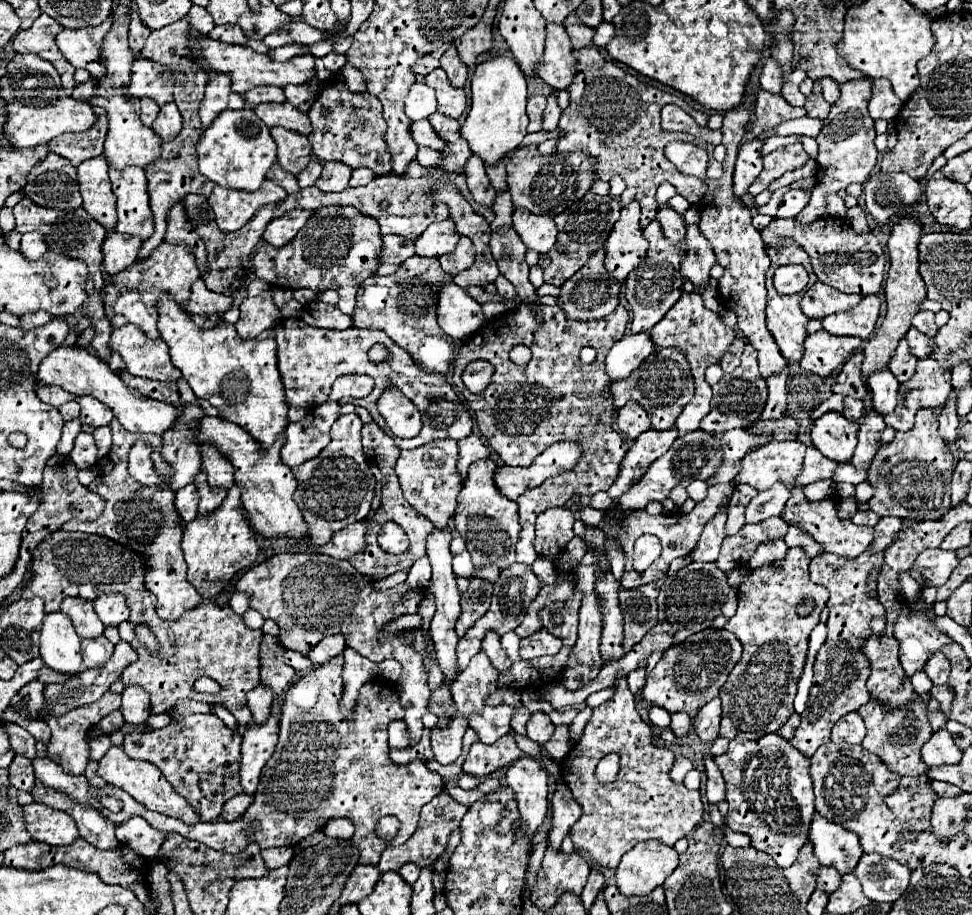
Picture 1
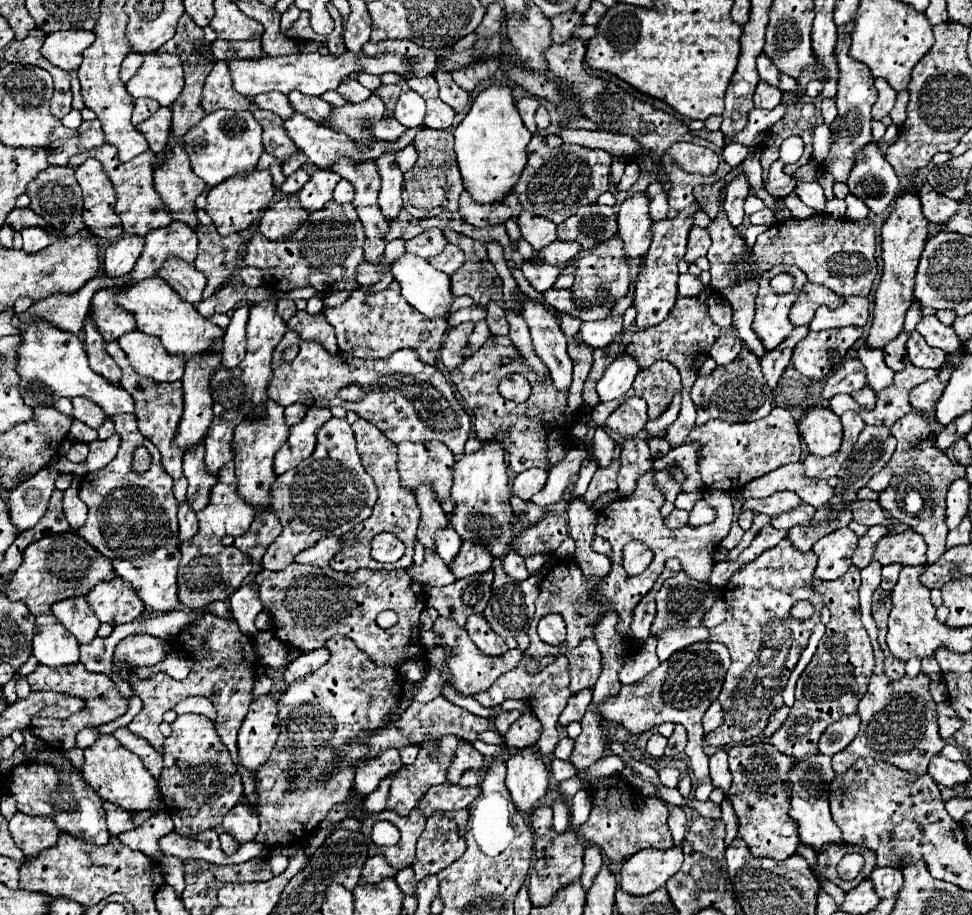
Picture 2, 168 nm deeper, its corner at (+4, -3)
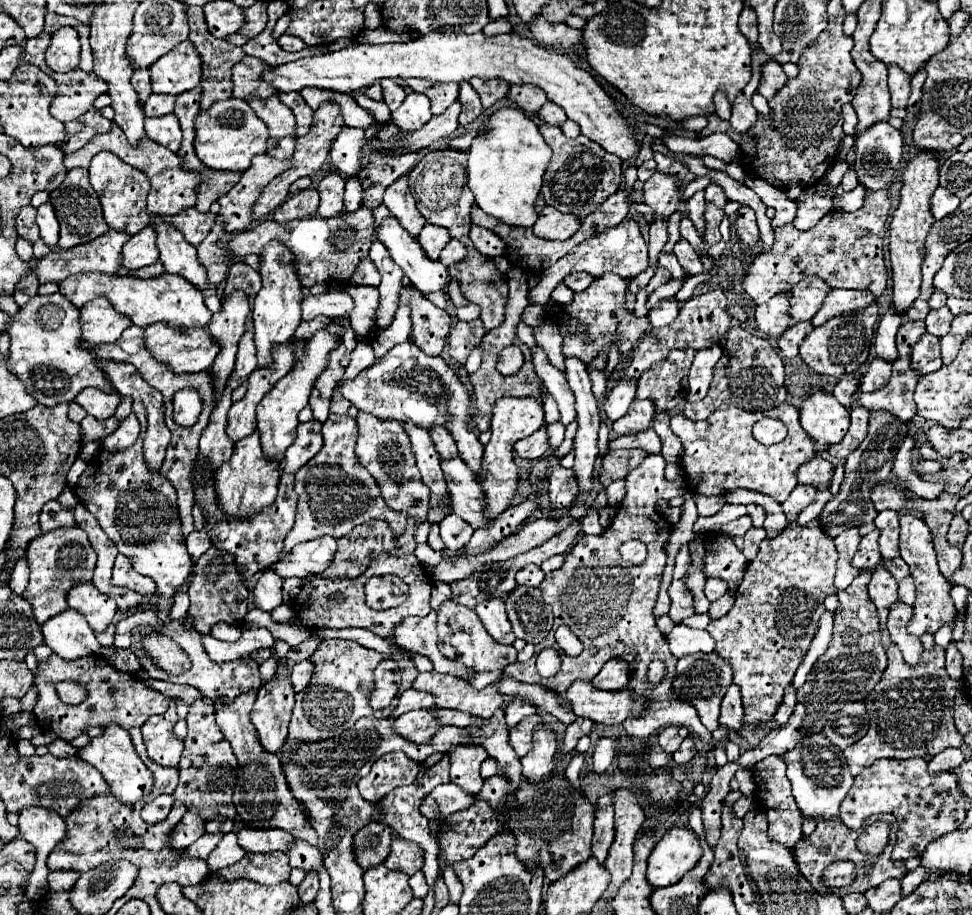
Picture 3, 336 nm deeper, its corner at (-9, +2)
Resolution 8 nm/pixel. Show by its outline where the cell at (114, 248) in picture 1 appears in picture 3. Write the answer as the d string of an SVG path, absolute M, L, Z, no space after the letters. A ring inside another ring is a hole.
M146 226L138 234L134 234L122 248L122 264L128 270L138 270L142 266L150 266L158 262L158 246L156 246L156 230Z

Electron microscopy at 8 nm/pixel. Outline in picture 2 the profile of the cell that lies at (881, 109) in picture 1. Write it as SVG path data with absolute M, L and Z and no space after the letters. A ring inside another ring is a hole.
M875 79L875 89L879 93L879 99L873 105L873 119L881 119L893 109L897 93L893 91L893 87L889 87L889 83L885 83L885 79Z

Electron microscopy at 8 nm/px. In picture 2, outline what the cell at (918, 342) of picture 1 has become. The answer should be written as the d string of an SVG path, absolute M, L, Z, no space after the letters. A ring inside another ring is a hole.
M913 331L907 341L907 355L909 361L921 369L939 369L947 359L945 351L937 351L935 347L929 347L927 341L917 331Z

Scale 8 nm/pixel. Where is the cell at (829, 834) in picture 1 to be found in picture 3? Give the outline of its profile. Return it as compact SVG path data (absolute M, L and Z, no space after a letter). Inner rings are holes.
M814 734L804 738L794 750L788 750L784 760L788 766L792 794L800 812L808 818L840 818L840 804L854 784L844 760L844 752L824 734Z

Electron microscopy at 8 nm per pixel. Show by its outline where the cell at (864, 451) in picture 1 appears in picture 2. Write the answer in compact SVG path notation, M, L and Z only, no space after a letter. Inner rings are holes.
M865 385L861 391L855 391L855 393L851 393L853 395L853 399L857 399L857 403L863 407L863 409L867 409L867 411L871 411L873 407L875 407L875 393L873 393L873 389L869 387L869 385Z

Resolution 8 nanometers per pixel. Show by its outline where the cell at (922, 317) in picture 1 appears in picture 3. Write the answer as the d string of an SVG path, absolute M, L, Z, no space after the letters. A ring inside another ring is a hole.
M942 306L938 310L930 310L930 314L926 316L926 332L934 334L934 336L946 336L946 332L950 332L950 324L952 324L954 316L948 310L948 306Z

